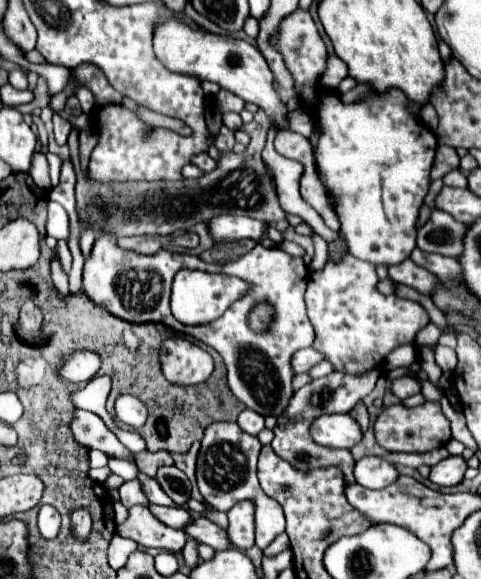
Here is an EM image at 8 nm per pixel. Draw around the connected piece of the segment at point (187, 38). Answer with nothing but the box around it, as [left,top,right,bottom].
[153,19,289,131]

